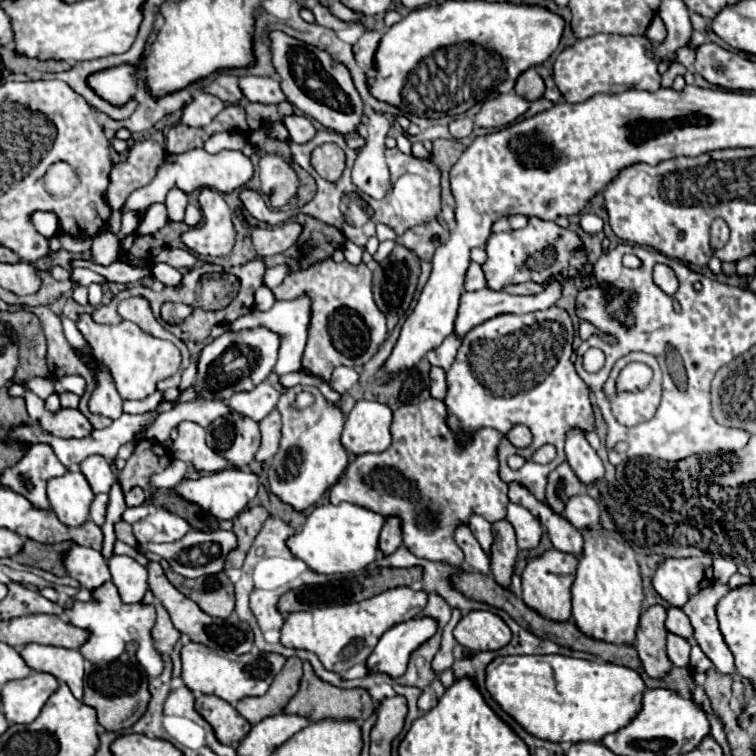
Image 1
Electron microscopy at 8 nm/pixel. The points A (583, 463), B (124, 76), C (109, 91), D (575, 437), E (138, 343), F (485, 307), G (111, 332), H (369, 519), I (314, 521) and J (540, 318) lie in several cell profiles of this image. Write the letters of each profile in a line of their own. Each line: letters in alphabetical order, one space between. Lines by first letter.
A D
B C
E G
F
H I
J

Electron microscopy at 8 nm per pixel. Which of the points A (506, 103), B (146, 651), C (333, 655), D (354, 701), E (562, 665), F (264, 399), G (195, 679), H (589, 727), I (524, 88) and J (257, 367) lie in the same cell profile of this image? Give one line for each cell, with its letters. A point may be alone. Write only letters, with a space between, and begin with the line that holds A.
A
B
C
D
E H
F
G
I
J

